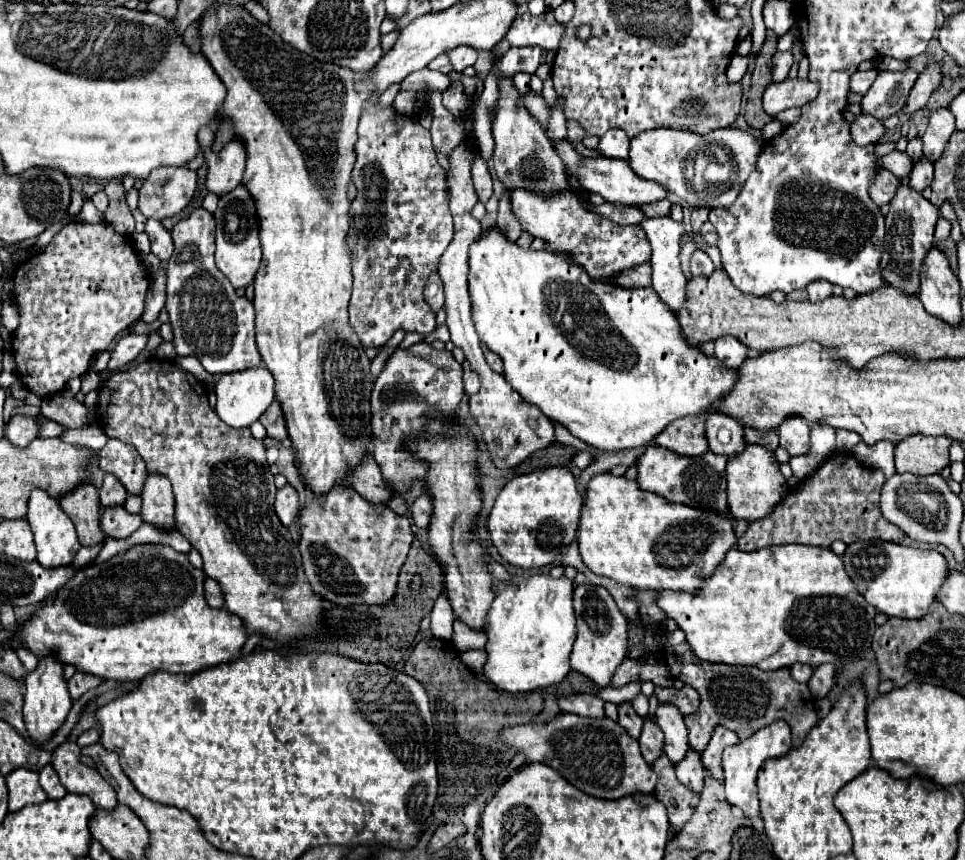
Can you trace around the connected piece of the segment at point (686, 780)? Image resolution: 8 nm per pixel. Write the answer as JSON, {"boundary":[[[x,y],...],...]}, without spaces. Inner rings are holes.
{"boundary":[[[690,749],[688,757],[684,757],[684,761],[680,761],[680,765],[676,765],[676,777],[682,785],[686,785],[690,791],[700,793],[702,791],[702,783],[704,783],[704,767],[700,761],[700,755],[696,751]]]}

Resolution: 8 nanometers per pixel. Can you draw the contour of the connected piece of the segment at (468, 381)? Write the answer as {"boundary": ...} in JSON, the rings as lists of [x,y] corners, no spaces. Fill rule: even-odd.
{"boundary":[[[464,361],[464,391],[466,395],[472,395],[480,389],[480,379],[478,379],[478,373],[474,369],[470,369],[470,363]]]}

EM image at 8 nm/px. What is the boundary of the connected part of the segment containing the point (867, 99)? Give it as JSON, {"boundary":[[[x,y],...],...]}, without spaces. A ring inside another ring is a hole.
{"boundary":[[[914,69],[879,71],[872,89],[860,101],[862,113],[872,115],[880,121],[900,113],[917,78],[918,73]]]}

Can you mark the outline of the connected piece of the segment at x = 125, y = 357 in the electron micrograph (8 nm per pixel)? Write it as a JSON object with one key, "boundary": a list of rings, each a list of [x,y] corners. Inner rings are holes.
{"boundary":[[[136,333],[124,335],[114,347],[112,357],[110,357],[108,365],[106,365],[106,371],[118,371],[120,367],[134,361],[142,353],[146,343],[148,343],[148,333],[144,333],[144,335],[136,335]]]}

